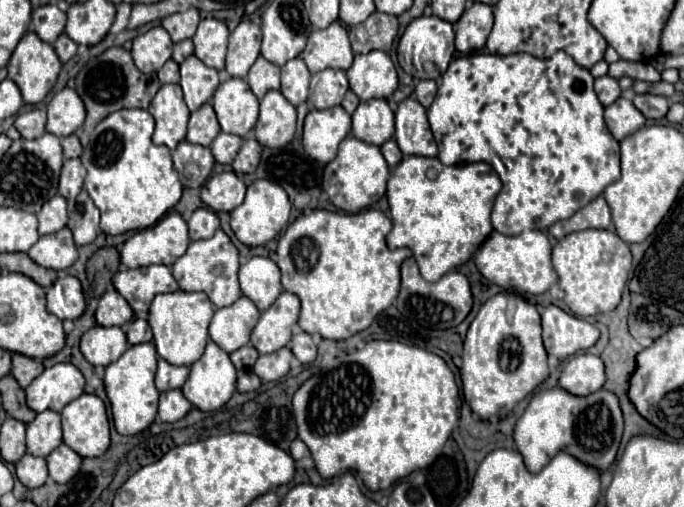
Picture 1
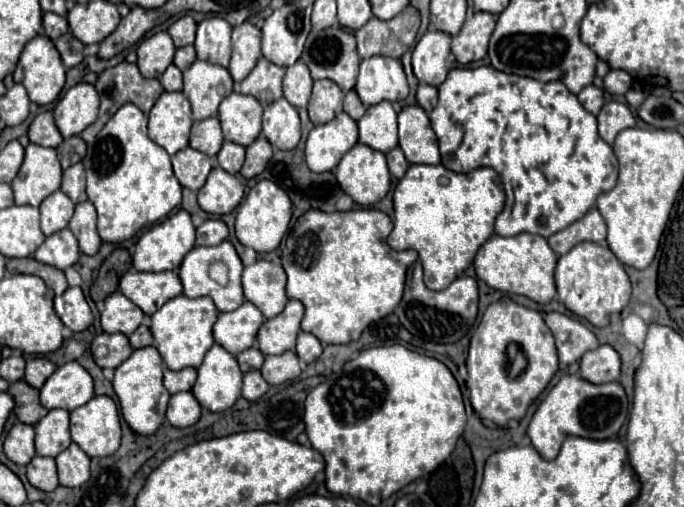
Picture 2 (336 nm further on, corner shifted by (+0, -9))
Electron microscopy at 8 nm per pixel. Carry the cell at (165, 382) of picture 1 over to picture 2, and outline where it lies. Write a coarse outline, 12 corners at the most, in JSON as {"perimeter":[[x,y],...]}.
{"perimeter":[[194,368],[164,370],[164,386],[170,394],[192,390]]}

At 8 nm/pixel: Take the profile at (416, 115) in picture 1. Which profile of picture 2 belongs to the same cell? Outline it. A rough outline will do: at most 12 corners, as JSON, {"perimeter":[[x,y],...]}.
{"perimeter":[[418,104],[398,114],[410,164],[440,164],[436,134]]}

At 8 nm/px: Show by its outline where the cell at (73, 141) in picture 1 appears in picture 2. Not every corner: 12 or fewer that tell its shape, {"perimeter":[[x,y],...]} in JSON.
{"perimeter":[[80,136],[66,138],[58,148],[62,168],[86,156]]}

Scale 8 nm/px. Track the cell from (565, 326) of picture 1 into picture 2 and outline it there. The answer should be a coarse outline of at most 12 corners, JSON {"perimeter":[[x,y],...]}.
{"perimeter":[[546,314],[560,364],[572,364],[600,346],[578,320]]}

